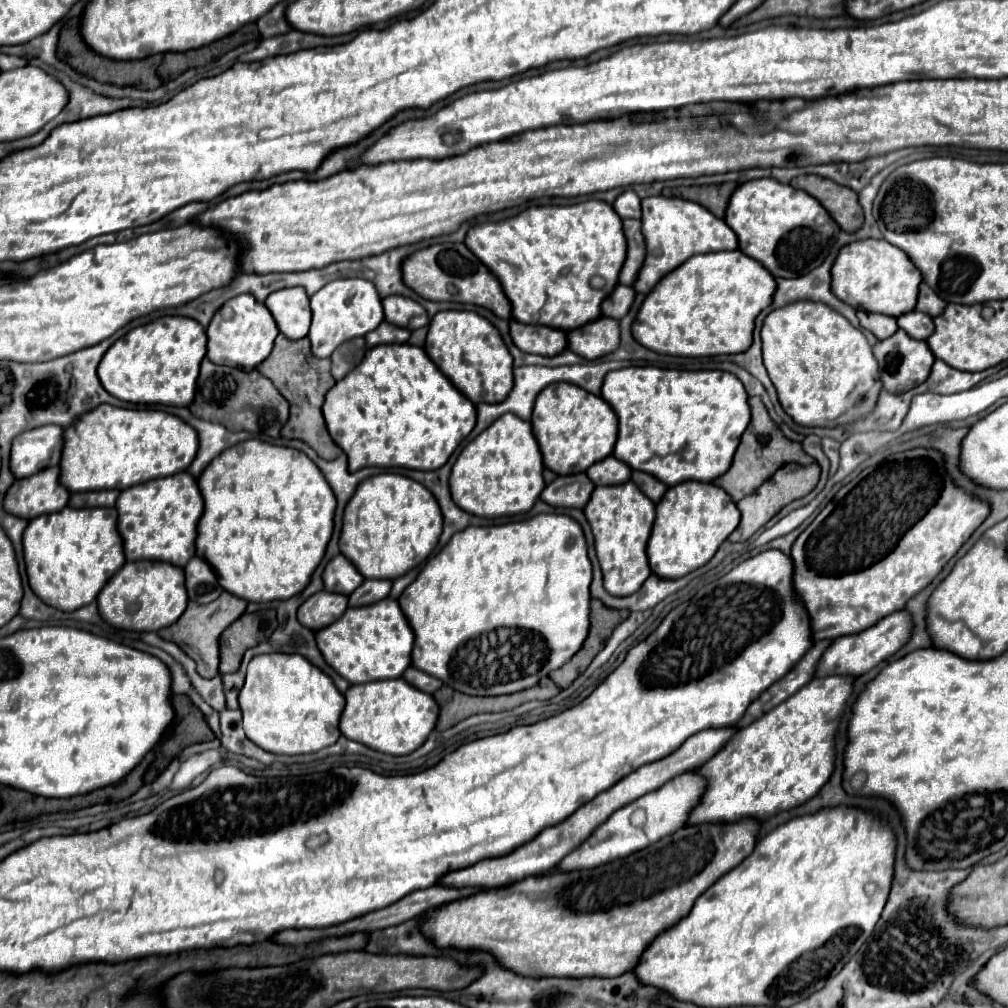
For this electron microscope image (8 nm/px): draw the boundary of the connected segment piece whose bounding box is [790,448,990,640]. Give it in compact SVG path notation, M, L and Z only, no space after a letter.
M912 448L912 450L896 452L896 454L888 456L884 462L870 466L870 468L864 468L852 482L842 486L836 492L836 496L824 506L824 510L812 520L812 524L798 536L798 540L792 546L792 554L790 554L792 562L794 562L794 588L796 588L800 600L804 602L804 606L810 614L810 626L812 626L812 638L814 640L826 640L826 638L834 640L834 638L844 636L844 634L862 632L868 626L876 624L880 618L884 618L896 610L902 610L910 598L914 598L920 590L924 590L940 574L940 570L948 564L948 560L956 556L956 552L972 536L972 532L988 518L990 504L976 498L976 496L970 496L964 488L956 486L952 482L952 476L946 474L944 464L946 464L946 458L936 448Z

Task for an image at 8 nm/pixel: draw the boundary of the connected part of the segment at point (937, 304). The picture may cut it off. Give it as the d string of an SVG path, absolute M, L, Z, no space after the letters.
M922 282L920 284L918 302L916 302L916 310L920 310L920 312L924 312L924 314L928 314L928 316L934 318L934 316L938 316L944 310L944 306L946 306L946 302L940 296L936 296L930 290L930 286L926 286L926 282Z

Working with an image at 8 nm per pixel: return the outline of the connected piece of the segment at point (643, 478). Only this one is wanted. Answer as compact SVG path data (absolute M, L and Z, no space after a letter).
M634 470L634 472L632 472L632 482L636 482L636 486L640 486L640 490L642 490L648 498L652 498L652 502L660 502L660 498L662 498L664 492L666 492L664 482L660 482L658 478L652 478L652 474L644 474L644 472Z

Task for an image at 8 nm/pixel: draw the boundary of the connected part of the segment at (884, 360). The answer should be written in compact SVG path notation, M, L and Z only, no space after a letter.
M898 328L896 334L892 334L890 338L876 342L874 356L876 356L878 366L880 366L882 386L890 394L904 394L904 392L916 388L916 386L920 386L928 378L930 368L934 364L934 354L930 352L928 344L924 340L910 338L902 328Z

